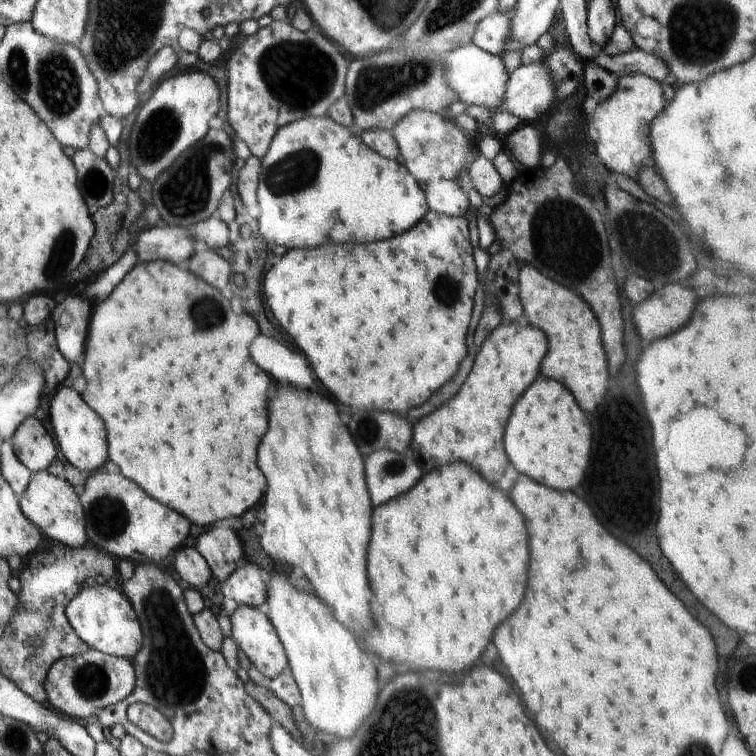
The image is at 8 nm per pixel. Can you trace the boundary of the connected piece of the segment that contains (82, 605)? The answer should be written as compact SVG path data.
M95 580L80 589L66 606L66 618L80 640L94 650L132 661L144 640L142 629L130 601L120 588L111 588L101 580Z

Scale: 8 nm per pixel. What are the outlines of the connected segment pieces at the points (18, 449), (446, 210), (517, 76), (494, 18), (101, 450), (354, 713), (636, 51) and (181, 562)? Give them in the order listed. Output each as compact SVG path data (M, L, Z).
M28 417L18 426L11 443L16 458L30 472L46 471L56 458L54 442L36 417Z
M455 180L429 182L423 189L429 210L451 217L462 216L468 210L468 194Z
M542 61L521 64L508 76L506 94L496 120L499 125L506 120L514 123L532 121L550 108L554 96L554 82Z
M512 10L488 14L480 20L478 28L474 28L472 44L494 56L502 56L510 42L510 18Z
M62 387L51 400L49 413L56 442L66 460L82 472L95 472L103 468L108 460L108 434L102 418L88 408L79 393L72 387Z
M268 568L268 598L263 607L268 620L276 628L276 634L284 646L286 658L292 671L292 676L301 694L301 707L306 720L314 728L326 732L332 738L350 738L358 730L358 726L368 718L376 704L378 696L378 676L372 660L358 646L358 640L350 630L346 630L332 614L330 608L317 598L315 594L306 594L288 584L286 574L278 569L272 572Z
M638 47L630 48L616 56L608 56L604 52L595 52L592 57L594 58L594 64L612 72L618 78L630 76L630 74L642 74L642 76L648 76L648 78L656 80L660 86L664 86L664 80L670 74L668 64Z
M192 542L183 545L174 552L172 564L174 570L178 572L178 576L194 589L200 591L203 586L211 582L210 577L213 576L213 573Z

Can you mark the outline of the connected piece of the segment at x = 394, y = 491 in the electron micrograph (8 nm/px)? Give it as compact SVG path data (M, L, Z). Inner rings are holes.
M375 450L366 458L366 484L374 506L408 492L420 478L420 466L400 453Z

